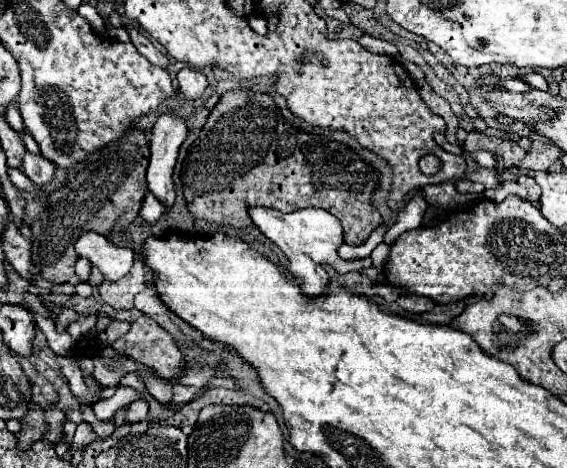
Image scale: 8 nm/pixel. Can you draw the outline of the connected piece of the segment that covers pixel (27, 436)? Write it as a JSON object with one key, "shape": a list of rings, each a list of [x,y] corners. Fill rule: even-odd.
{"shape":[[[30,405],[30,413],[28,417],[22,421],[22,431],[16,435],[18,437],[18,447],[28,449],[32,447],[36,441],[40,441],[44,437],[48,429],[48,423],[44,419],[44,409],[40,405]]]}

